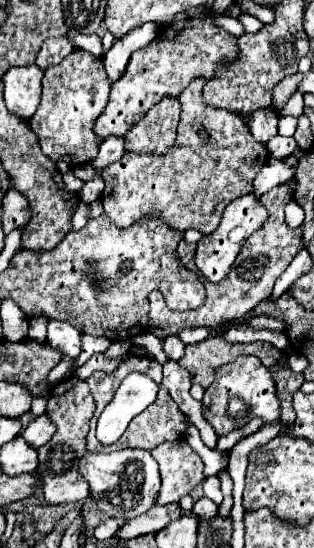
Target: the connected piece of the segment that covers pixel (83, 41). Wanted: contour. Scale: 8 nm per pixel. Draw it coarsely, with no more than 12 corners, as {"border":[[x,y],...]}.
{"border":[[75,35],[79,49],[103,57],[99,35]]}

